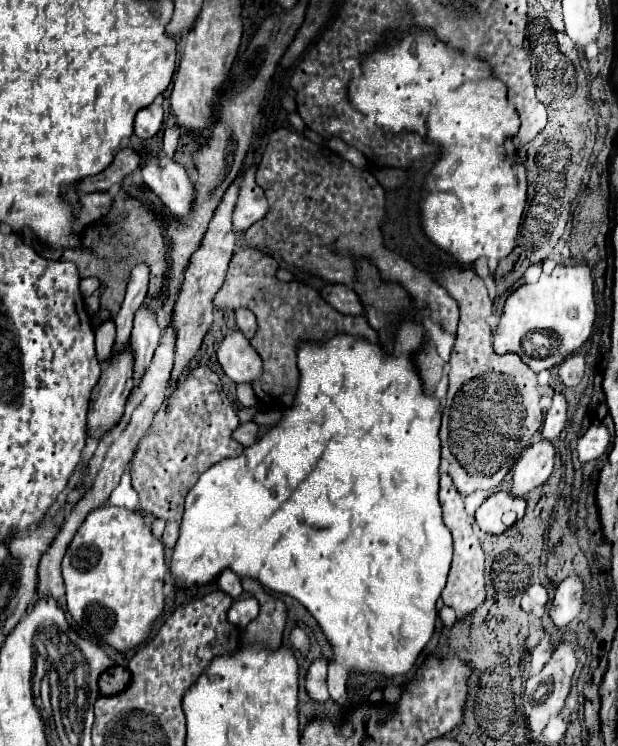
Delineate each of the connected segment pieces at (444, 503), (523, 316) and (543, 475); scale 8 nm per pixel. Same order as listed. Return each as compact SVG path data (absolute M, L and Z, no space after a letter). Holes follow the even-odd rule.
M446 470L440 472L438 500L440 500L440 506L442 506L444 524L450 530L452 538L454 538L454 560L452 560L452 568L450 568L450 574L448 574L448 584L442 592L442 602L444 602L444 606L454 608L458 620L464 620L472 612L476 612L476 608L486 598L486 590L484 590L484 552L480 548L480 540L478 540L476 530L474 530L474 520L472 520L472 516L468 516L464 512L464 496L456 494L456 490L452 486L452 480L446 474Z
M556 266L548 276L540 276L536 284L522 284L504 302L500 324L494 336L494 352L514 352L532 370L540 372L558 366L574 350L578 350L592 334L596 320L592 266ZM528 332L550 332L556 340L524 338Z
M548 440L530 444L514 464L514 476L506 490L512 496L526 496L532 488L542 486L554 468L554 446Z

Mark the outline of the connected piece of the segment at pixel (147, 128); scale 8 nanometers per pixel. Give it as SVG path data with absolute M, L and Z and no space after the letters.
M150 104L142 110L138 110L138 114L134 116L134 134L140 140L152 138L160 130L162 118L164 118L164 110L160 104Z

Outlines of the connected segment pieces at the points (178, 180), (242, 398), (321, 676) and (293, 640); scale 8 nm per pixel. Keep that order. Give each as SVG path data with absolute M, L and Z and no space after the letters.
M142 156L142 180L162 200L162 204L178 216L192 210L194 188L184 166L168 156Z
M249 383L237 385L236 394L240 404L246 408L253 407L258 402L258 399L252 388L252 385Z
M316 660L308 674L306 674L306 692L314 702L326 704L328 690L326 690L326 660Z
M294 628L292 634L290 634L290 644L296 650L300 650L302 654L306 654L306 648L308 648L308 636L306 636L306 632L300 630L300 628Z

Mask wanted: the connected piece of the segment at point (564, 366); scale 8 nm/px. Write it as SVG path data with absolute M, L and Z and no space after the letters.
M572 354L568 360L564 360L560 366L558 366L558 376L560 376L560 382L568 388L572 386L578 386L582 376L584 376L584 368L586 368L586 362L582 358L582 354Z

